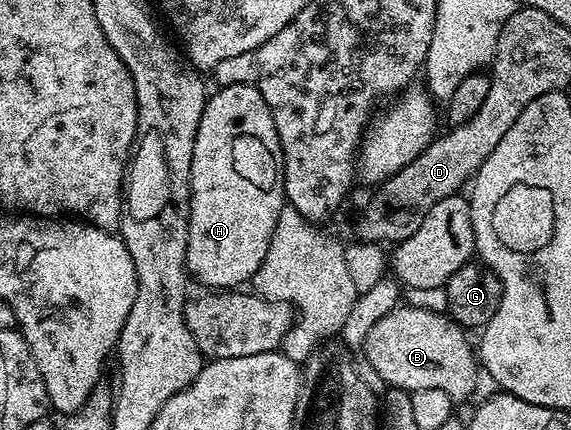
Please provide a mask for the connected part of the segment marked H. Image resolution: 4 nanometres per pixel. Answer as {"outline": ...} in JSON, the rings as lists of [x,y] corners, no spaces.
{"outline":[[[256,84],[223,85],[218,93],[208,98],[199,119],[199,131],[195,135],[193,162],[189,176],[189,238],[186,263],[195,282],[202,281],[213,291],[229,291],[252,282],[255,271],[263,263],[269,250],[271,235],[279,219],[279,211],[285,208],[285,164],[281,154],[279,135],[275,131],[275,119],[257,90]]]}

